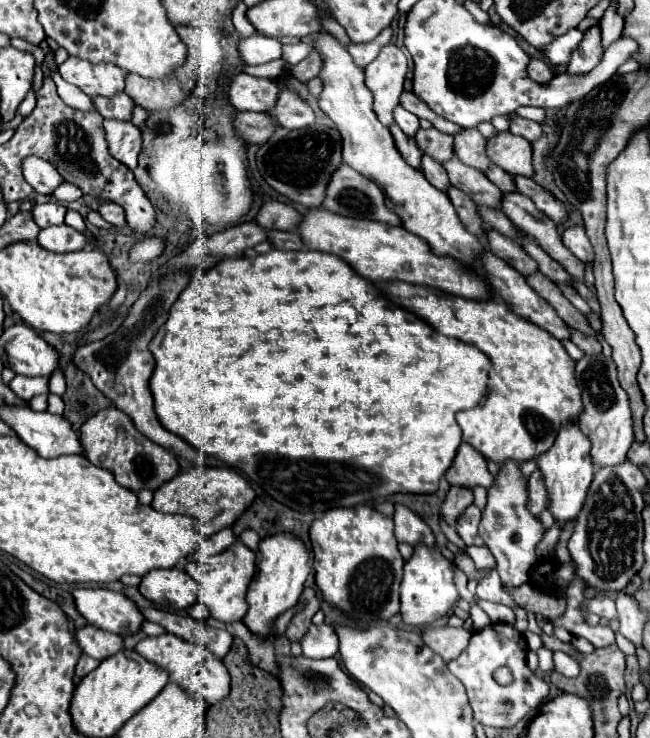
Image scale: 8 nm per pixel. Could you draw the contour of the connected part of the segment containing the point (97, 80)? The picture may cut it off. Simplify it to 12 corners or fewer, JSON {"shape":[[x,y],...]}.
{"shape":[[70,56],[60,76],[88,96],[124,92],[126,74],[114,64]]}

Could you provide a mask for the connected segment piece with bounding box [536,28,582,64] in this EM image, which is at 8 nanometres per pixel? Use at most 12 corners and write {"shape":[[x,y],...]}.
{"shape":[[568,30],[554,38],[536,56],[550,64],[570,62],[572,50],[580,44],[582,32]]}

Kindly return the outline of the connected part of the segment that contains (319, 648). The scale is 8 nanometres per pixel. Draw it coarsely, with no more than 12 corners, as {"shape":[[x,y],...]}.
{"shape":[[312,624],[300,640],[304,656],[330,658],[338,636],[328,624]]}

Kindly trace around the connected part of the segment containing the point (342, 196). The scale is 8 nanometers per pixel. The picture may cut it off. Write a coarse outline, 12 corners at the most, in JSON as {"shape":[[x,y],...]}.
{"shape":[[348,164],[334,172],[324,208],[402,226],[386,194]]}

